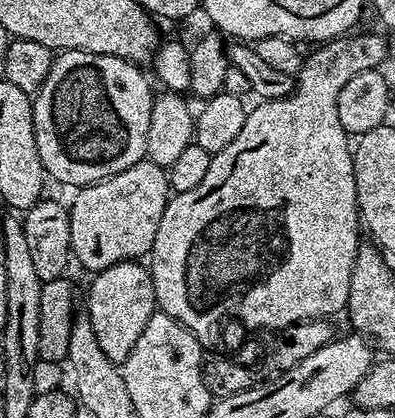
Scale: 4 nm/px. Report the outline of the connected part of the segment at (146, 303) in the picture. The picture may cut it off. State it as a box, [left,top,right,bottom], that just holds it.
[85,261,156,365]

